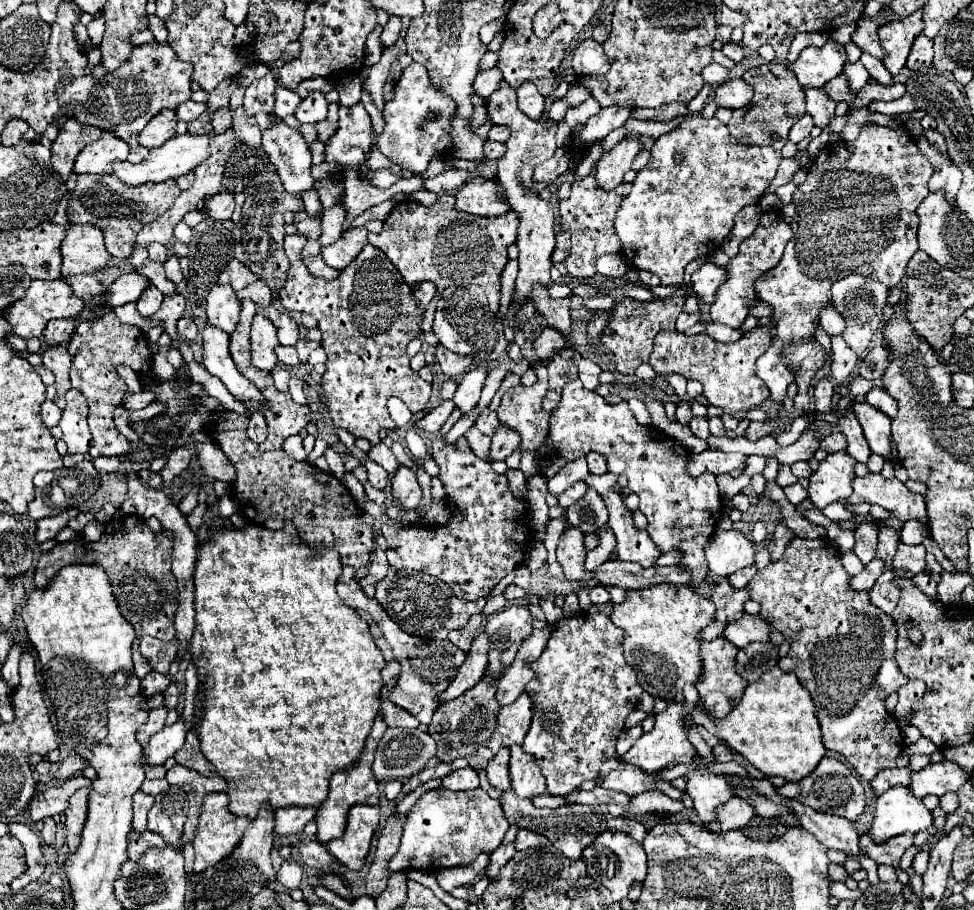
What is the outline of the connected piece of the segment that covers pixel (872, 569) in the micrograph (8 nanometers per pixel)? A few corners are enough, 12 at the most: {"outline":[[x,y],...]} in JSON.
{"outline":[[872,560],[858,576],[850,578],[854,592],[870,592],[884,562]]}

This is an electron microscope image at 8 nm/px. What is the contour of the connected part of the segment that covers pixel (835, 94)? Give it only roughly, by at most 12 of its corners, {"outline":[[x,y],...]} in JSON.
{"outline":[[844,74],[824,86],[830,100],[850,105],[855,94]]}

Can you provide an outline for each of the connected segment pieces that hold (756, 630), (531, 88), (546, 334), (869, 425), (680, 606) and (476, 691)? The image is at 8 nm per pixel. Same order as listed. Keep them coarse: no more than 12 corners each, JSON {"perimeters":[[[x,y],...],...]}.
{"perimeters":[[[744,614],[720,634],[736,648],[770,640],[770,624]],[[528,82],[518,94],[518,108],[532,120],[544,112],[544,96]],[[546,328],[534,342],[536,356],[548,360],[570,346],[560,330]],[[866,402],[852,408],[874,454],[890,456],[890,418]],[[686,584],[626,592],[612,622],[654,698],[696,684],[712,600]],[[482,678],[440,704],[428,726],[440,762],[486,746],[500,704]]]}

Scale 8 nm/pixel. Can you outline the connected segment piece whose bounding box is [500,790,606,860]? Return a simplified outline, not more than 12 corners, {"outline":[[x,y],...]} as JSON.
{"outline":[[502,794],[510,824],[546,836],[564,856],[606,830],[600,806],[536,808]]}

